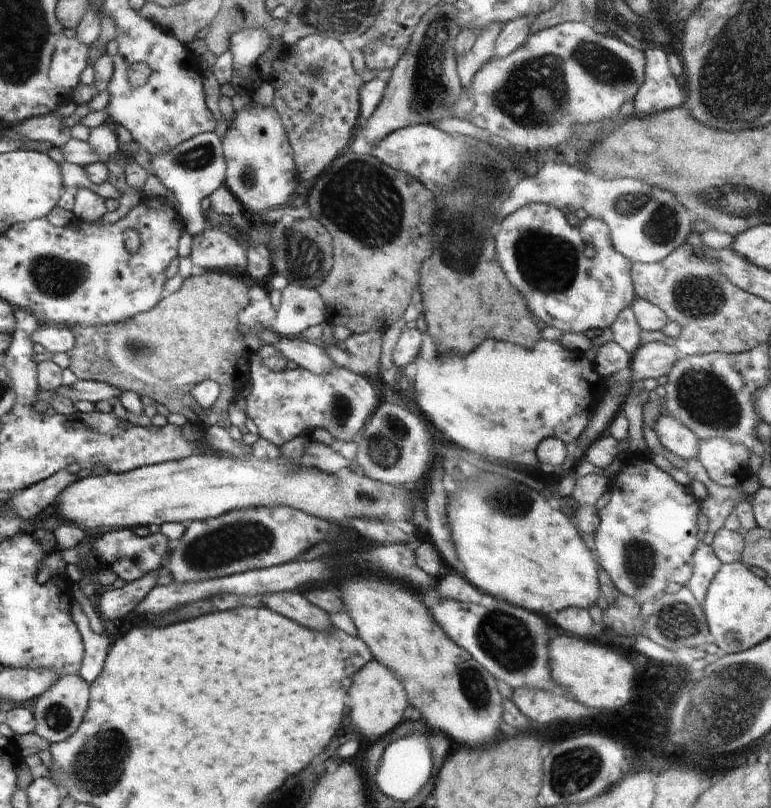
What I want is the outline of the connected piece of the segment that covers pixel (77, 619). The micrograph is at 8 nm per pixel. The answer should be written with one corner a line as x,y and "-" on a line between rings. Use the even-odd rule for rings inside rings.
74,597
70,602
69,610
84,645
84,658
82,658
78,674
85,681
94,682
94,679
98,678
102,672
110,648
111,634
107,630
101,635
94,633
81,604

